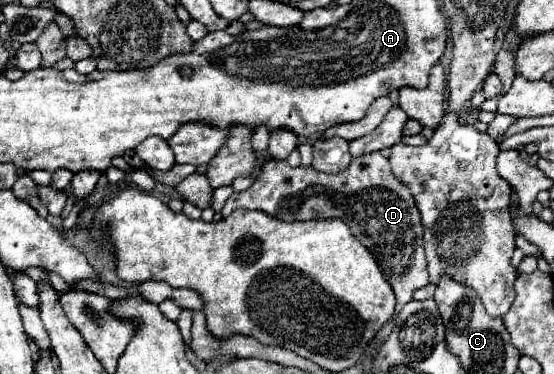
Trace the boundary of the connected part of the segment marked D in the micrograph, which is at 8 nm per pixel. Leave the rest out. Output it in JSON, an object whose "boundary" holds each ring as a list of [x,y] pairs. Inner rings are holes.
{"boundary":[[[370,152],[364,156],[358,156],[350,162],[350,166],[338,174],[324,174],[314,170],[312,166],[298,166],[290,168],[286,160],[274,160],[270,158],[262,174],[256,178],[256,182],[242,192],[234,192],[224,208],[222,216],[228,216],[236,208],[248,208],[248,210],[262,210],[274,218],[292,222],[292,220],[310,220],[310,218],[340,218],[344,220],[352,234],[374,254],[376,262],[380,264],[384,276],[394,288],[396,294],[396,312],[402,310],[406,302],[412,300],[412,292],[416,288],[422,288],[428,284],[428,272],[426,272],[426,256],[424,256],[424,226],[420,218],[420,210],[416,208],[416,200],[410,194],[408,186],[404,186],[390,170],[388,158],[384,158],[380,152]]]}

